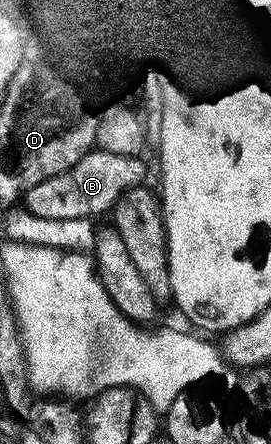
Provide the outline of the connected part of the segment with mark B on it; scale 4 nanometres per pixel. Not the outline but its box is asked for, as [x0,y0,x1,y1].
[25,152,150,221]

